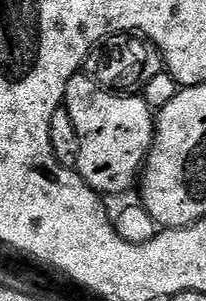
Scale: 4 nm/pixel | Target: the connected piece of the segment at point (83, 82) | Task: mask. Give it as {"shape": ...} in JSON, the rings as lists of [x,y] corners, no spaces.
{"shape":[[[79,74],[68,82],[68,90],[64,107],[72,114],[72,122],[76,125],[76,134],[80,134],[80,158],[77,173],[83,176],[87,186],[107,197],[118,196],[130,187],[135,187],[140,173],[146,163],[146,156],[154,144],[155,113],[146,105],[145,99],[138,94],[119,94],[108,92],[85,74]]]}

